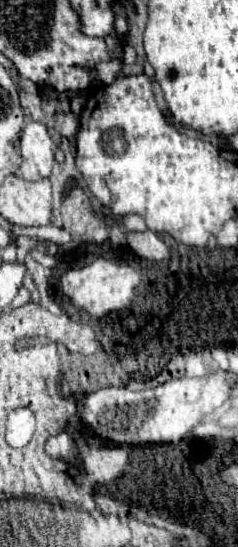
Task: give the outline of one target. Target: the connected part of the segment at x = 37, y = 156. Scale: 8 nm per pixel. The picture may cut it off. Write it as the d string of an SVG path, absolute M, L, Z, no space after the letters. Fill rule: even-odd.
M29 122L21 136L21 176L25 180L41 180L51 174L55 164L55 142L43 122Z

